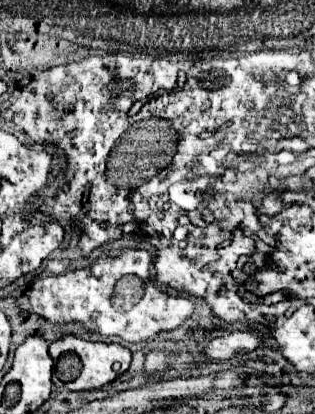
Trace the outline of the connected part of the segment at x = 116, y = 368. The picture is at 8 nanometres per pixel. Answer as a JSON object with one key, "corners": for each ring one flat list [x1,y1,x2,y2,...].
{"corners":[[67,335,55,343,49,345,49,355,53,357,53,361,57,361,63,353,75,353,79,355,81,363,83,363,83,369,81,369,81,375,67,383,65,387,69,391,91,391,91,389,101,389,109,383,113,383,119,375,123,375,127,369,129,369,129,363,131,363,131,353,129,349,121,347,121,345,107,345,107,343,91,343,91,341,83,341,79,337,73,337,73,335]]}

